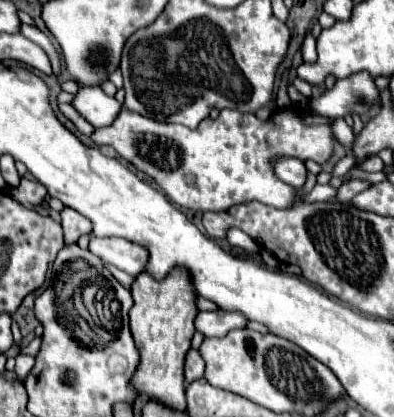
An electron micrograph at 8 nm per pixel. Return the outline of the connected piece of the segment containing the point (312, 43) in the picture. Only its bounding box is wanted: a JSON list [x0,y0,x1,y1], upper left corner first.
[302,33,316,63]

